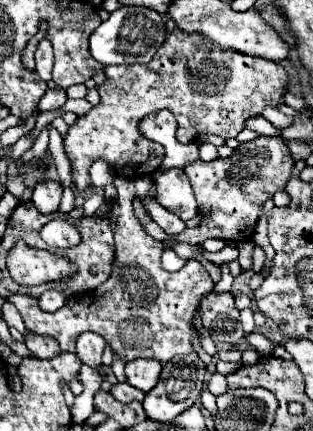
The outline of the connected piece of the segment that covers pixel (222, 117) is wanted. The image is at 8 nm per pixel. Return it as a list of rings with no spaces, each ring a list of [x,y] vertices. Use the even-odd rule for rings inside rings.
[[[175,29],[155,57],[145,65],[111,65],[105,69],[107,81],[97,87],[101,103],[87,115],[79,117],[65,137],[65,153],[73,167],[73,181],[79,191],[89,187],[91,161],[103,159],[121,177],[135,179],[139,173],[155,173],[165,149],[159,143],[147,141],[137,131],[141,117],[169,109],[177,123],[177,139],[193,143],[199,135],[213,133],[225,139],[237,137],[247,119],[259,117],[265,107],[283,105],[283,95],[289,91],[287,71],[273,61],[249,57],[245,53],[221,51],[199,33]]]

